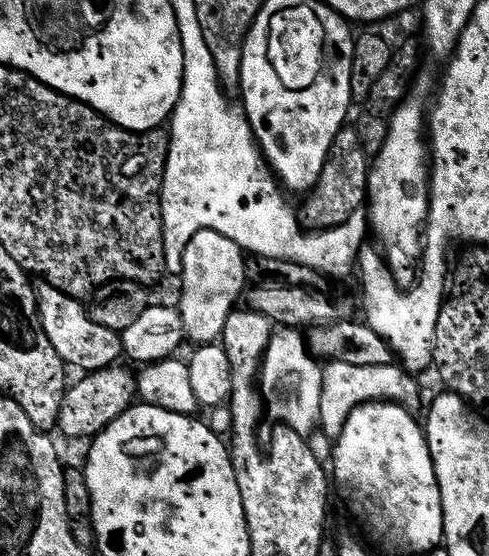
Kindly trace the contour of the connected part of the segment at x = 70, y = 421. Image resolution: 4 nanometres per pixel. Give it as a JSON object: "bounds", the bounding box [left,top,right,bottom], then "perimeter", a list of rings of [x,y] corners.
{"bounds":[59,364,138,440],"perimeter":[[[117,364],[109,366],[106,370],[85,373],[81,382],[73,381],[69,385],[62,400],[59,433],[64,433],[68,438],[91,440],[102,433],[111,422],[118,420],[118,416],[132,409],[138,398],[137,375],[123,370],[122,367],[123,365]]]}

